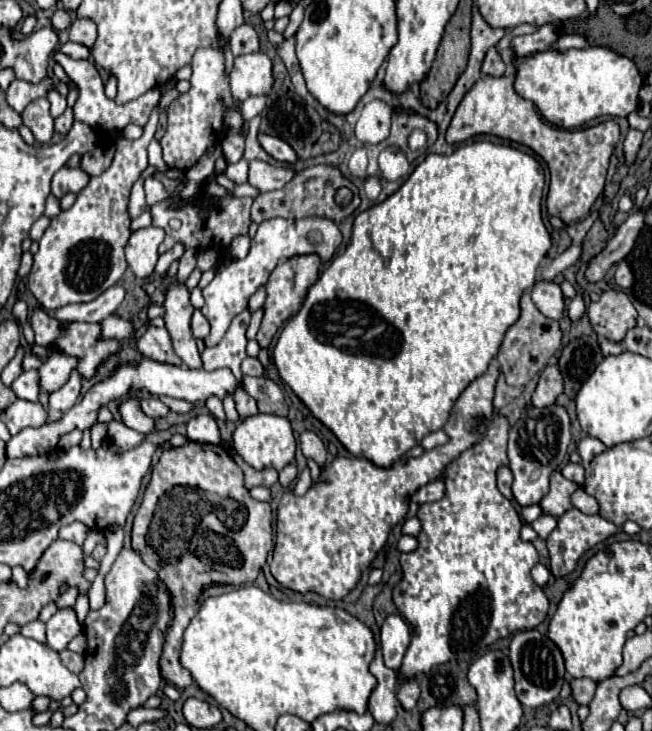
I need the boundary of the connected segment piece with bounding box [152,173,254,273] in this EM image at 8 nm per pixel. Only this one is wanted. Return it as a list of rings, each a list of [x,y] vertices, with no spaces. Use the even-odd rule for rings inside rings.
[[[212,173],[212,175],[202,183],[200,191],[198,191],[192,199],[188,199],[188,203],[184,203],[182,197],[180,197],[184,185],[186,185],[186,179],[182,179],[182,181],[176,185],[174,193],[172,193],[168,199],[164,199],[164,201],[160,201],[160,203],[156,203],[156,205],[152,207],[152,225],[162,227],[162,229],[166,231],[166,239],[164,239],[162,245],[160,245],[160,253],[166,253],[166,251],[172,249],[176,243],[182,243],[184,249],[208,249],[208,247],[214,245],[214,247],[218,247],[220,251],[224,251],[224,253],[218,257],[218,261],[216,261],[216,273],[218,273],[218,271],[222,271],[224,267],[228,267],[228,265],[236,259],[236,257],[230,255],[232,241],[234,241],[238,235],[248,235],[248,227],[250,227],[250,207],[252,207],[252,201],[254,201],[254,199],[252,199],[252,197],[234,197],[234,195],[230,195],[224,187],[220,187],[220,185],[216,183],[216,173]],[[174,217],[182,221],[182,227],[180,227],[178,231],[174,231],[174,229],[168,225],[168,221],[174,219]]]

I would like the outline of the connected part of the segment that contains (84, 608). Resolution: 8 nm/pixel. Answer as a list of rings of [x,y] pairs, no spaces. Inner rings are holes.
[[[86,593],[78,595],[76,605],[74,605],[74,611],[76,611],[76,615],[78,615],[78,621],[80,621],[80,623],[84,621],[84,617],[86,617],[86,613],[88,613],[88,609],[90,609],[90,605],[88,605],[88,595],[86,595]]]

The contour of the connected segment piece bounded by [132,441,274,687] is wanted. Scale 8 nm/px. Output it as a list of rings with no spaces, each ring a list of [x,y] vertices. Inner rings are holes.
[[[188,441],[182,447],[172,447],[170,451],[162,453],[160,461],[152,469],[152,479],[144,491],[142,503],[132,523],[132,549],[138,551],[142,561],[158,573],[158,577],[168,585],[172,597],[174,619],[172,619],[172,627],[166,633],[166,645],[164,645],[160,669],[162,675],[168,681],[172,681],[176,687],[188,687],[194,683],[190,671],[184,669],[180,663],[180,649],[182,649],[184,631],[202,605],[200,603],[202,591],[210,585],[252,583],[258,577],[262,565],[266,563],[272,545],[274,545],[272,509],[268,503],[260,503],[250,497],[250,493],[244,487],[242,469],[234,463],[234,459],[228,455],[228,451],[222,445]],[[168,567],[174,569],[178,567],[182,573],[188,575],[188,581],[184,581],[178,573],[166,571]]]

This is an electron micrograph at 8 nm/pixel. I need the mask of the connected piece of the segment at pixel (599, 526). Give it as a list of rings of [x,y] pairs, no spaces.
[[[578,509],[566,511],[566,513],[558,519],[556,529],[554,529],[554,531],[548,535],[548,539],[546,539],[546,545],[548,545],[548,551],[550,551],[550,569],[552,569],[552,573],[554,573],[556,577],[568,575],[568,573],[574,569],[576,561],[580,559],[580,555],[582,555],[586,549],[594,547],[596,543],[604,541],[606,537],[610,537],[610,535],[614,535],[614,533],[616,533],[616,525],[610,523],[608,519],[600,517],[600,515],[586,515],[586,513],[578,511]]]

